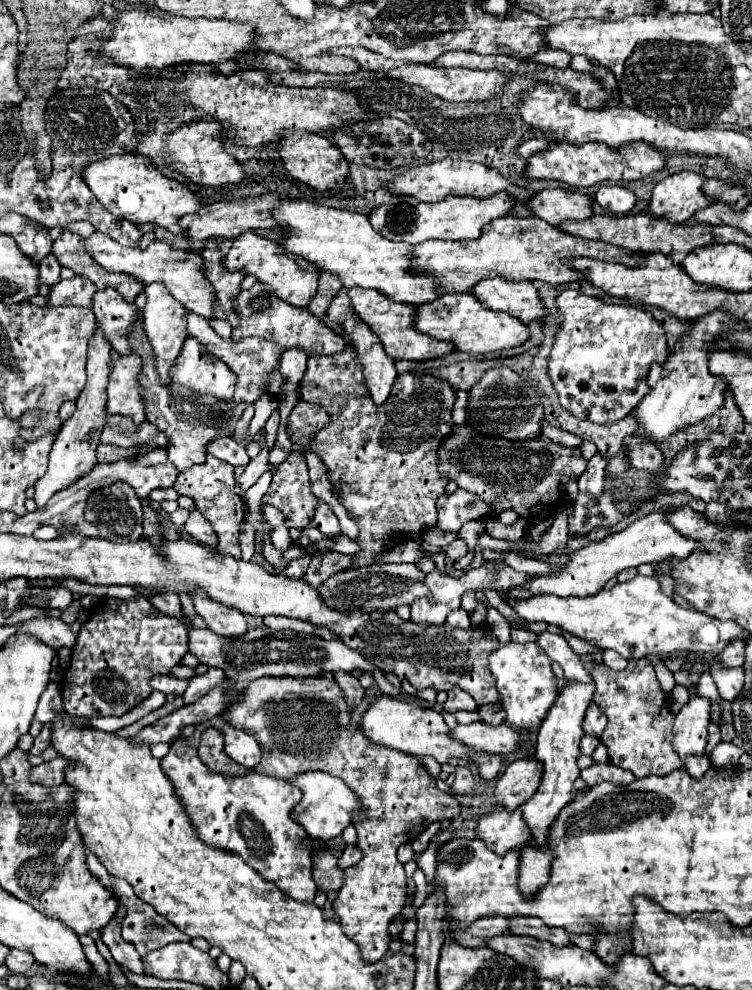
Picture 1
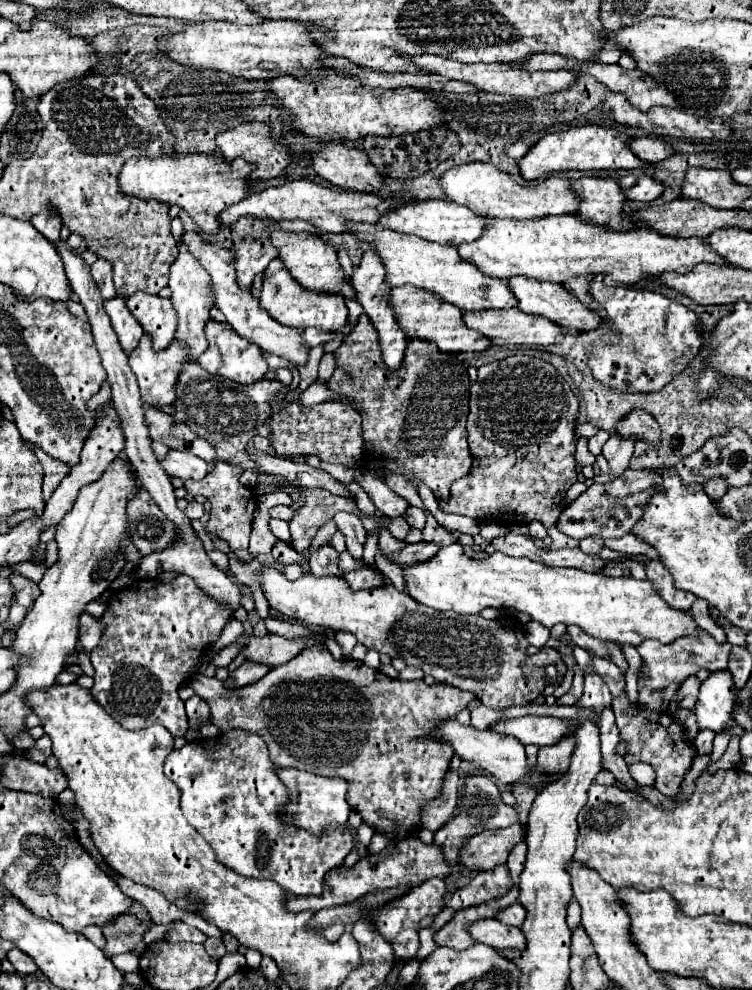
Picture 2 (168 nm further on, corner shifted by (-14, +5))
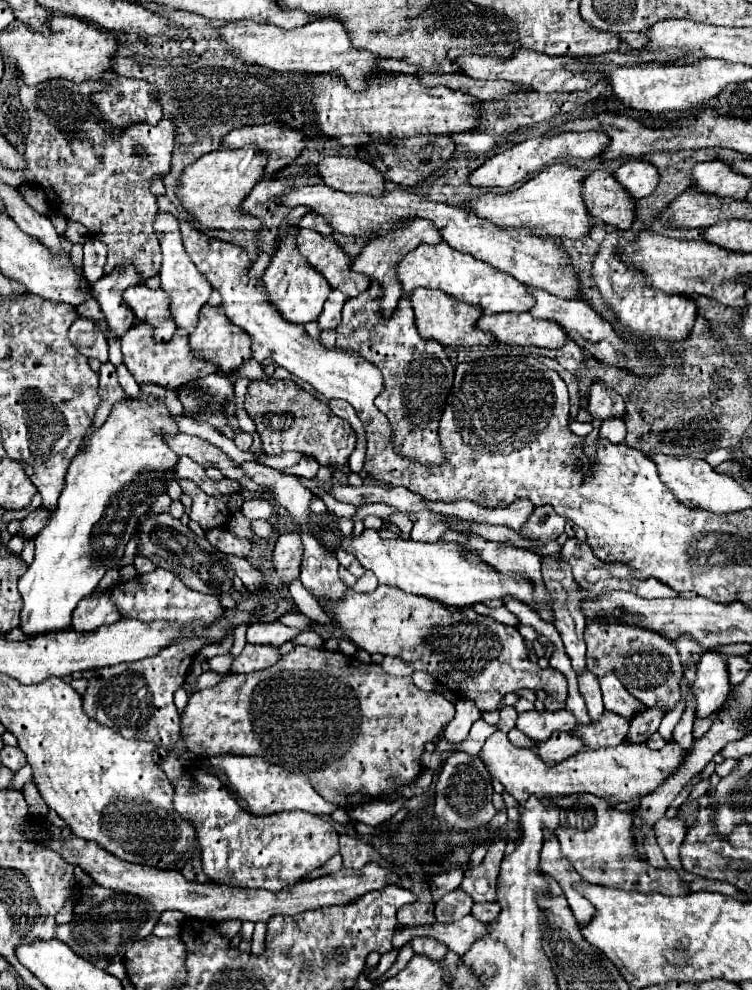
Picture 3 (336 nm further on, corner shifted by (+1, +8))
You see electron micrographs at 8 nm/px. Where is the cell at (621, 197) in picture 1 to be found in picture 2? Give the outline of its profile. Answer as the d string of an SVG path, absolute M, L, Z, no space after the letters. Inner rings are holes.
M624 176L620 178L620 186L628 200L640 200L640 202L652 202L664 192L664 184L650 178L650 176Z

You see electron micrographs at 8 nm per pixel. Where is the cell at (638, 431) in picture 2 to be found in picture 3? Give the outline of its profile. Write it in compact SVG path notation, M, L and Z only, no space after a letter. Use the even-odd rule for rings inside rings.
M601 383L593 385L589 391L589 413L593 415L593 419L605 421L611 417L625 417L625 401L621 399L621 395L617 395L617 391L603 387Z

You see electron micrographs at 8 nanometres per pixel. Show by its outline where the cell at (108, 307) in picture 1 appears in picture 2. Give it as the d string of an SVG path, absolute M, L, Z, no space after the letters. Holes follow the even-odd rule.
M132 294L126 300L128 310L144 326L144 332L152 336L154 350L164 350L174 340L178 326L176 310L168 298L150 294Z

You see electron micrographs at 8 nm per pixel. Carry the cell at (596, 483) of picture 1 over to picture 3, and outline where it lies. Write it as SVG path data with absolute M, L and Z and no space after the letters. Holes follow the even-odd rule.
M607 419L603 421L599 429L599 439L607 439L613 443L623 443L625 441L625 423L623 419Z

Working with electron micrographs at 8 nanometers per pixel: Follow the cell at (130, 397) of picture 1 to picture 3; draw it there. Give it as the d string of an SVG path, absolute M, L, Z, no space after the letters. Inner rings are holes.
M135 323L121 337L121 347L123 347L123 365L129 369L129 373L135 377L137 383L155 383L167 391L175 391L189 379L199 379L199 377L215 373L213 363L197 359L197 357L193 359L189 349L189 337L181 329L175 331L169 343L155 343L151 335L151 327L147 323Z

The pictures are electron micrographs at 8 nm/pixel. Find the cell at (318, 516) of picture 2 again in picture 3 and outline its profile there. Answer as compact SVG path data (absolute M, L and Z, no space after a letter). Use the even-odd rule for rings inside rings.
M287 531L279 535L277 545L273 549L273 565L285 585L299 577L301 555L303 555L303 545L301 545L299 533Z

